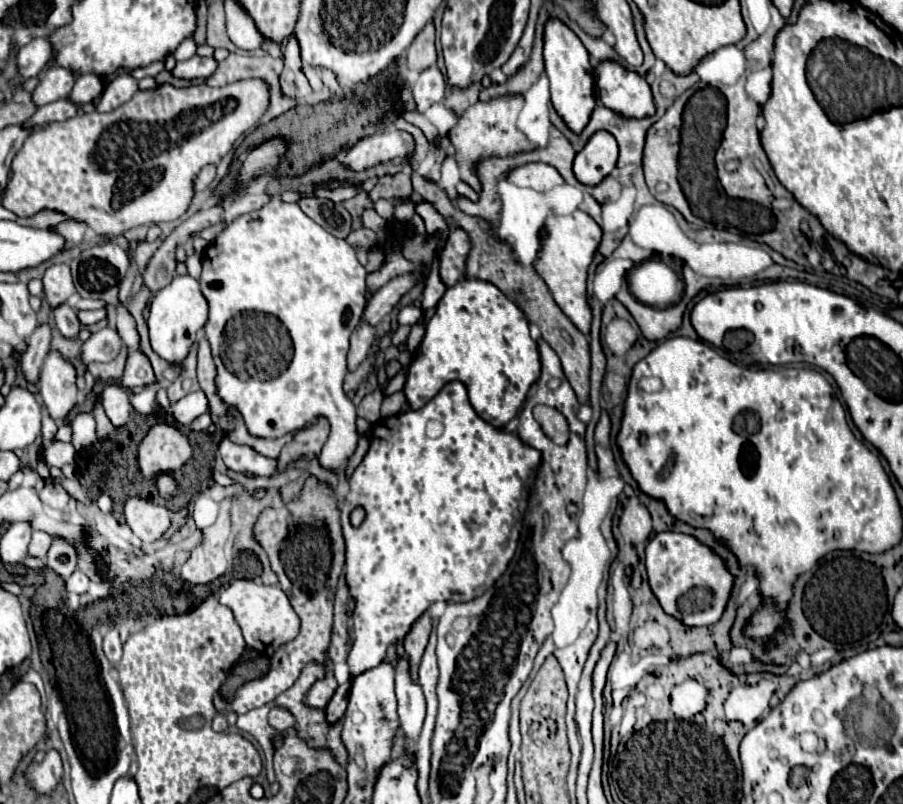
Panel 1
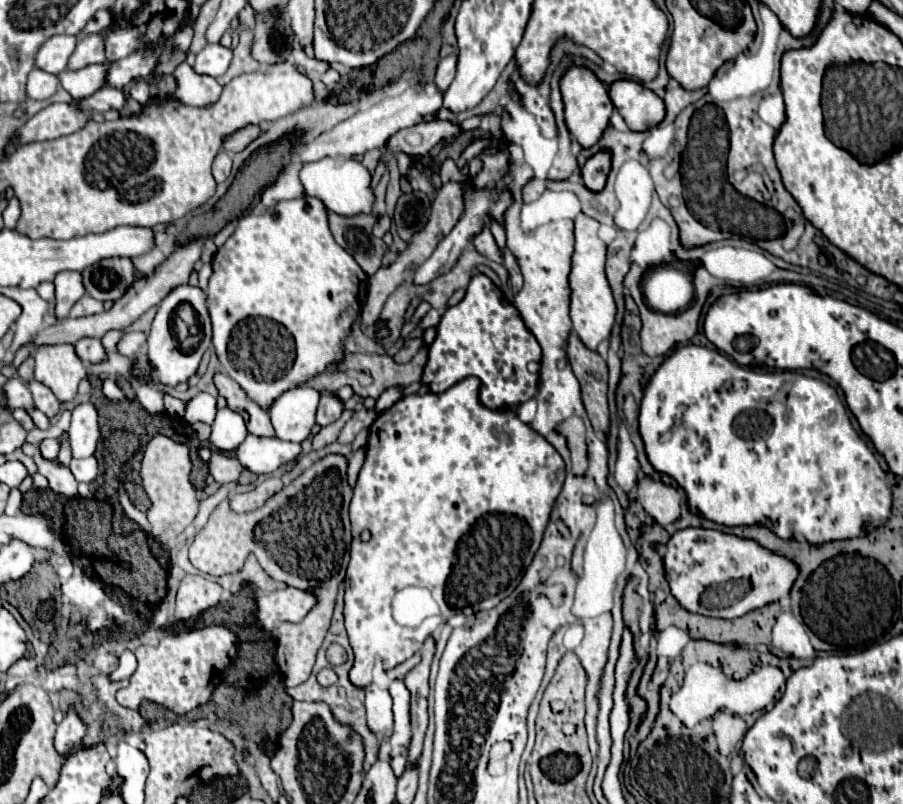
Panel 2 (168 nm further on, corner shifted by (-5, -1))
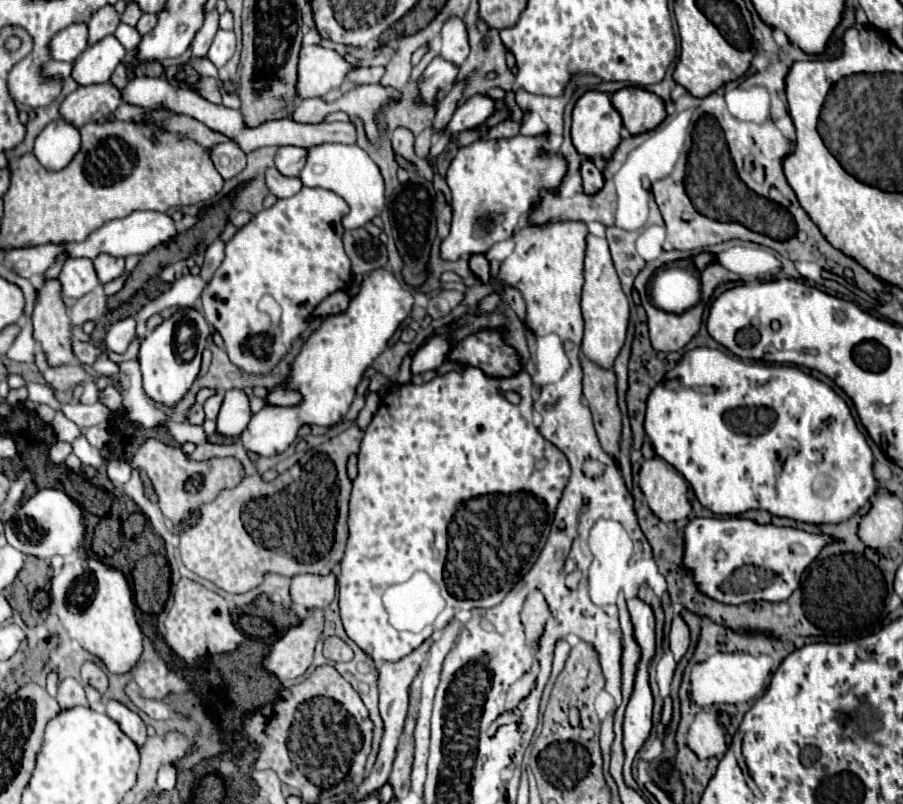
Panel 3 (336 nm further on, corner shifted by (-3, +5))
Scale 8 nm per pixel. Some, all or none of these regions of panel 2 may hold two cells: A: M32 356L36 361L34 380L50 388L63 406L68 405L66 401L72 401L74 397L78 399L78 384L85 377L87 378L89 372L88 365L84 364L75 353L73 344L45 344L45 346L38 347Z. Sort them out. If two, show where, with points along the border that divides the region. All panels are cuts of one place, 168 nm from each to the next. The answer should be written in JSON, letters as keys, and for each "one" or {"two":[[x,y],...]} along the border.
{"A":"one"}

